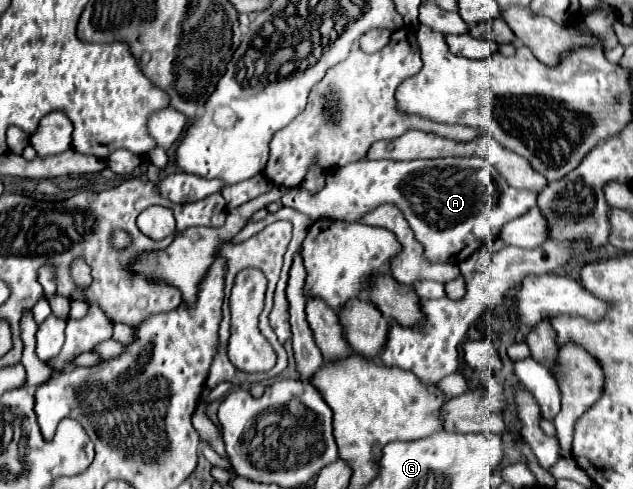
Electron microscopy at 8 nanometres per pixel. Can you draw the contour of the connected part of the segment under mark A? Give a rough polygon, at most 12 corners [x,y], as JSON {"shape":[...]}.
{"shape":[[478,155],[356,161],[282,203],[356,223],[392,203],[462,263],[536,193]]}

